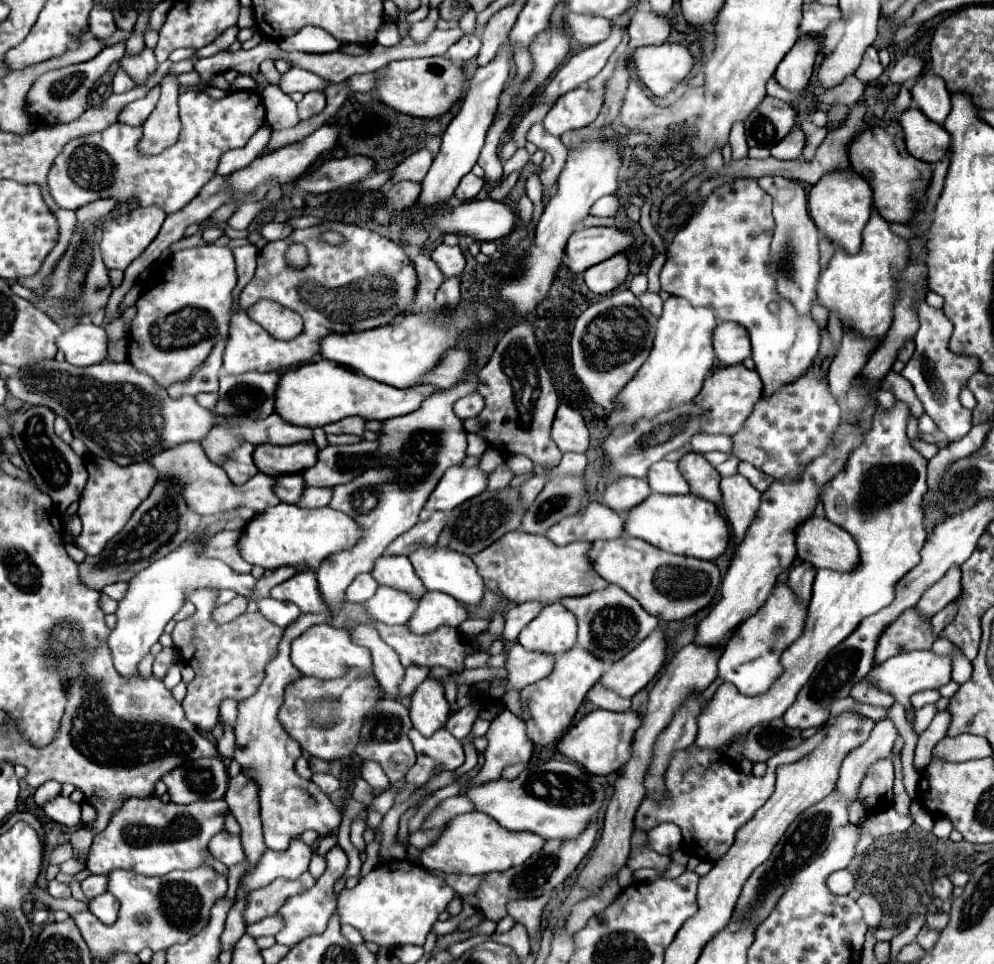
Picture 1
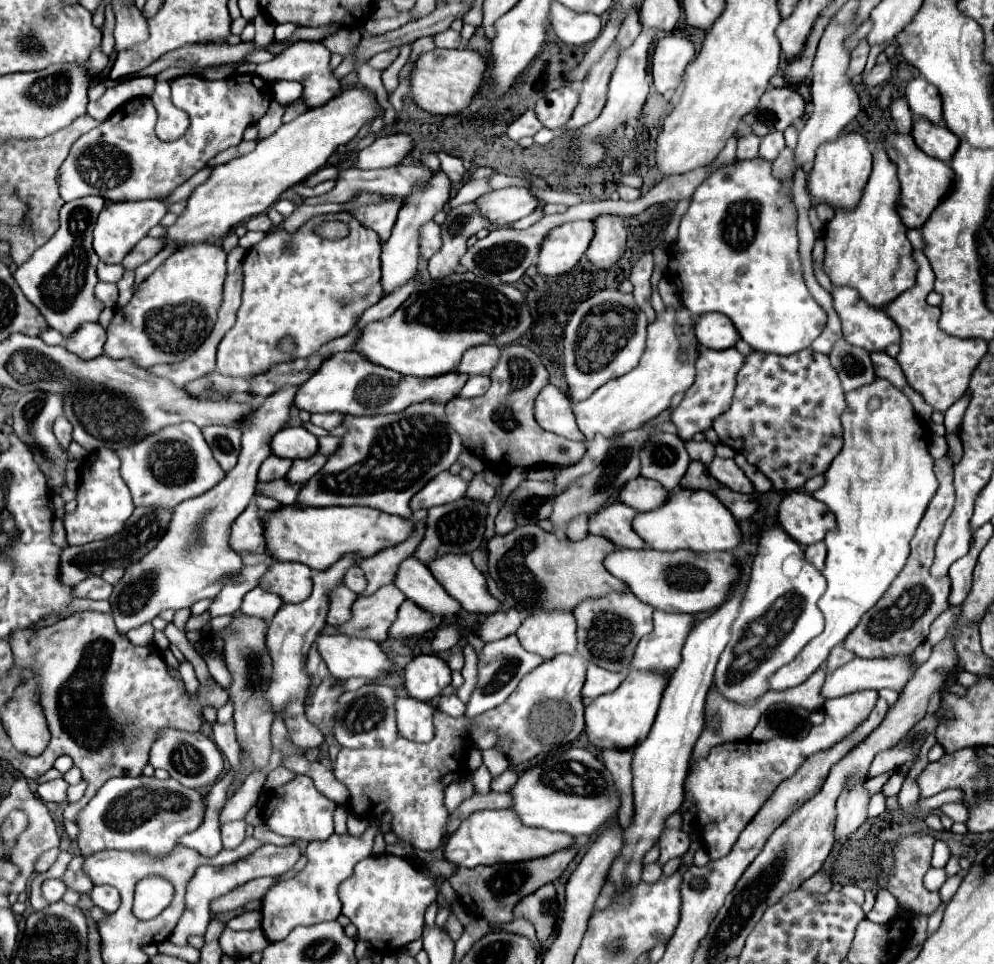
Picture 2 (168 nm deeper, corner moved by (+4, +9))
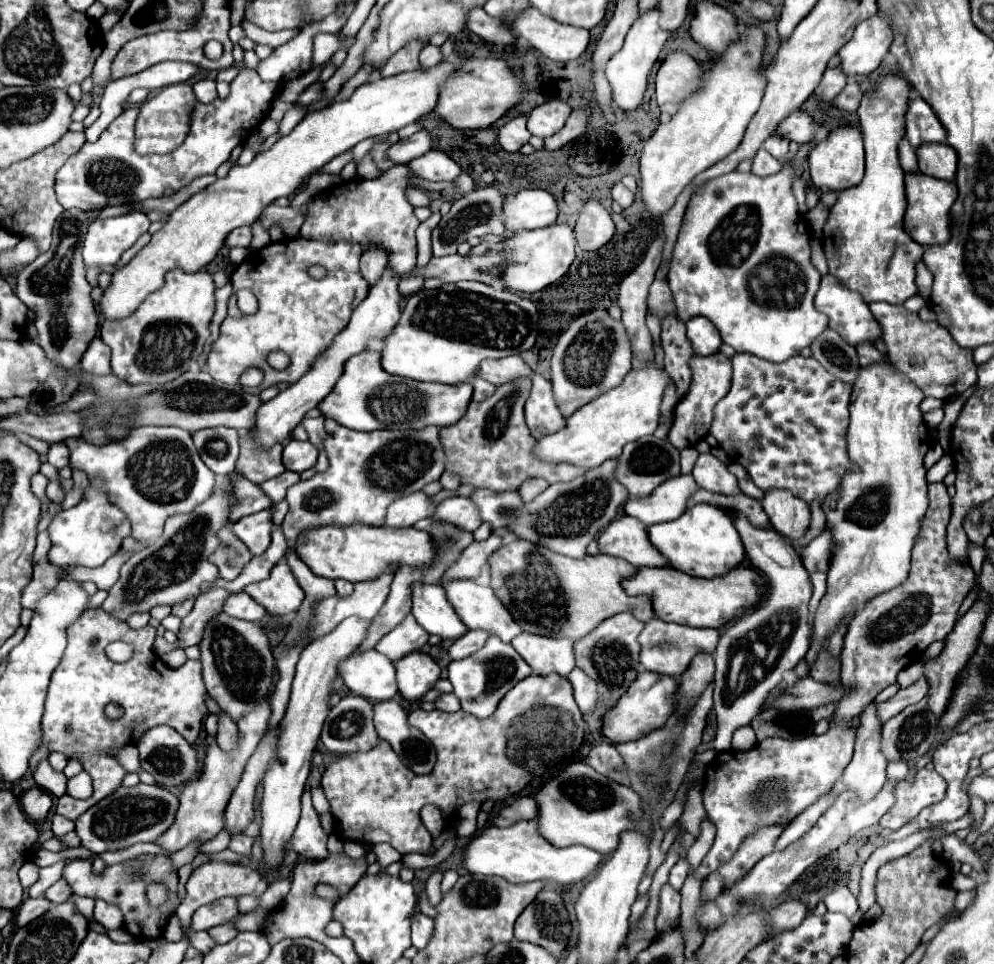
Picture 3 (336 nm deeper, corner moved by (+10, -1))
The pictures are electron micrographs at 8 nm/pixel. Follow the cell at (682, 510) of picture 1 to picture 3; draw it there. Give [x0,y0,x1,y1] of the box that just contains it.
[648,503,744,577]

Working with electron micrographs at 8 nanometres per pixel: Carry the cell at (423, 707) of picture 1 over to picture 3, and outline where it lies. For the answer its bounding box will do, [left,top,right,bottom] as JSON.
[396,651,440,703]

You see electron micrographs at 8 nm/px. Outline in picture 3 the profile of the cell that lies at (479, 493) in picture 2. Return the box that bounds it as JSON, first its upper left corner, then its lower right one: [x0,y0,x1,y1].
[434,497,482,531]

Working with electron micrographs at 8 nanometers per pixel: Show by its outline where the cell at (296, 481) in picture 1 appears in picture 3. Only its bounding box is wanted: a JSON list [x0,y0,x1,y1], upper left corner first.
[236,435,284,485]

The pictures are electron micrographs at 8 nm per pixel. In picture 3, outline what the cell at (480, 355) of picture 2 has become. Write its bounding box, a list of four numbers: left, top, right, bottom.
[474,355,532,385]

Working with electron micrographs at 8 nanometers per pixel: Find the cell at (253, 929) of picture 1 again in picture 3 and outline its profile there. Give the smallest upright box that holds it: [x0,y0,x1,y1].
[208,925,240,943]

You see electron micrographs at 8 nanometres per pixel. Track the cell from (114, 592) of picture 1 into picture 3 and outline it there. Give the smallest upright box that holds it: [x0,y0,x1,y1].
[64,551,128,591]

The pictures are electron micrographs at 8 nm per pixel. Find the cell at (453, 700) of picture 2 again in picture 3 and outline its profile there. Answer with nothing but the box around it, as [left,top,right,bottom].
[436,693,460,713]

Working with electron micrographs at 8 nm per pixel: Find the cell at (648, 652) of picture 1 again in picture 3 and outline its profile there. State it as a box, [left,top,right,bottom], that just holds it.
[638,619,720,677]

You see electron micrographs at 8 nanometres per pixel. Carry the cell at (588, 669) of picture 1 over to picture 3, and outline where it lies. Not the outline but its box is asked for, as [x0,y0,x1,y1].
[322,673,586,855]

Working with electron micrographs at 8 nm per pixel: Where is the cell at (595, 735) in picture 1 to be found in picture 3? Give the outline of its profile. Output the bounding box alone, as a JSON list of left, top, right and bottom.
[602,673,676,745]

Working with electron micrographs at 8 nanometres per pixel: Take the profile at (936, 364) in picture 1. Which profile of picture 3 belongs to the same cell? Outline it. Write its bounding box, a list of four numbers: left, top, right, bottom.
[870,303,978,399]

